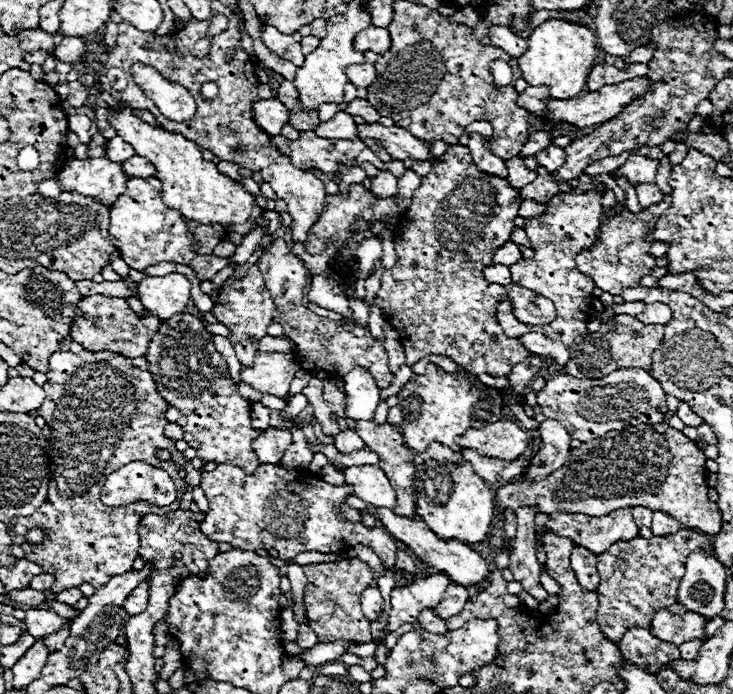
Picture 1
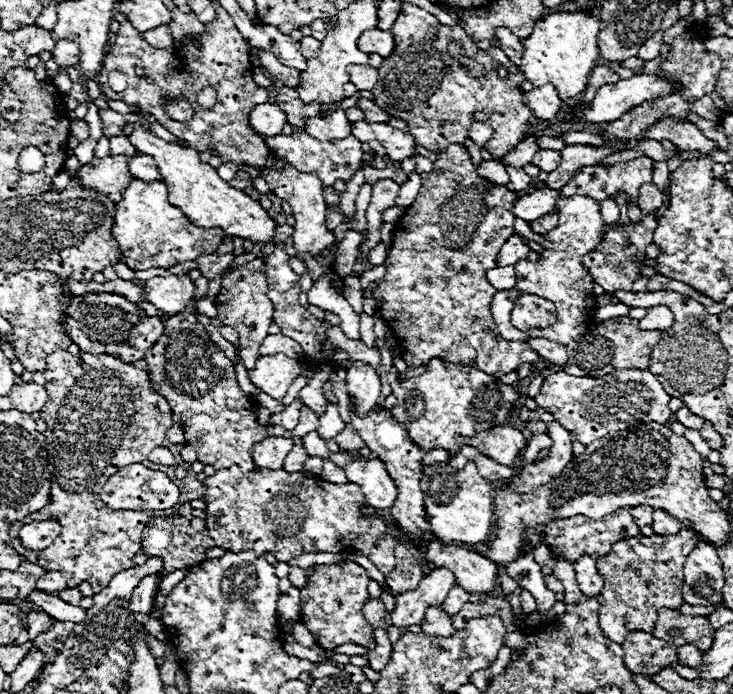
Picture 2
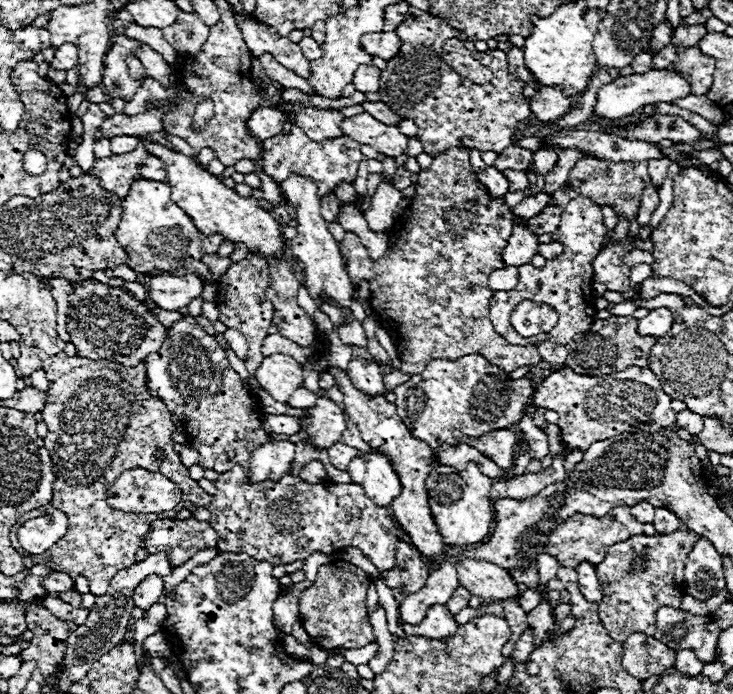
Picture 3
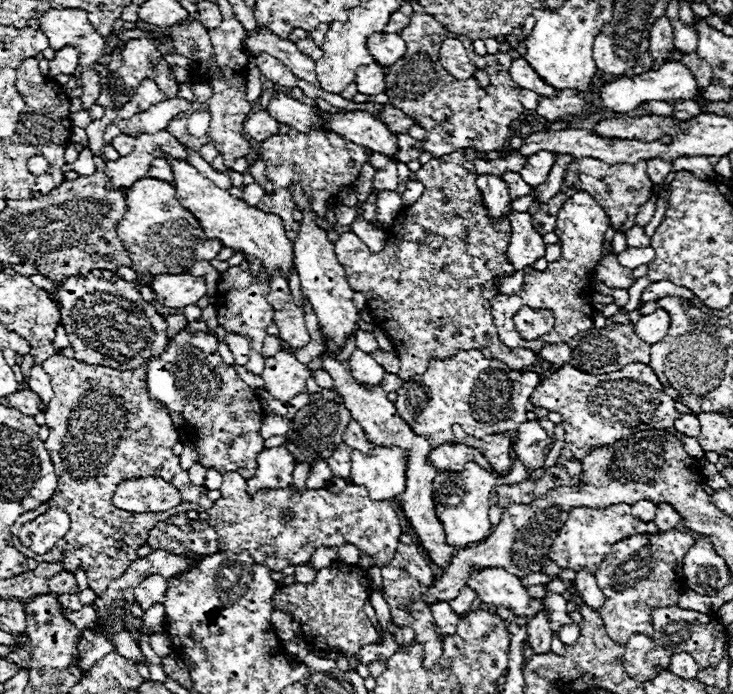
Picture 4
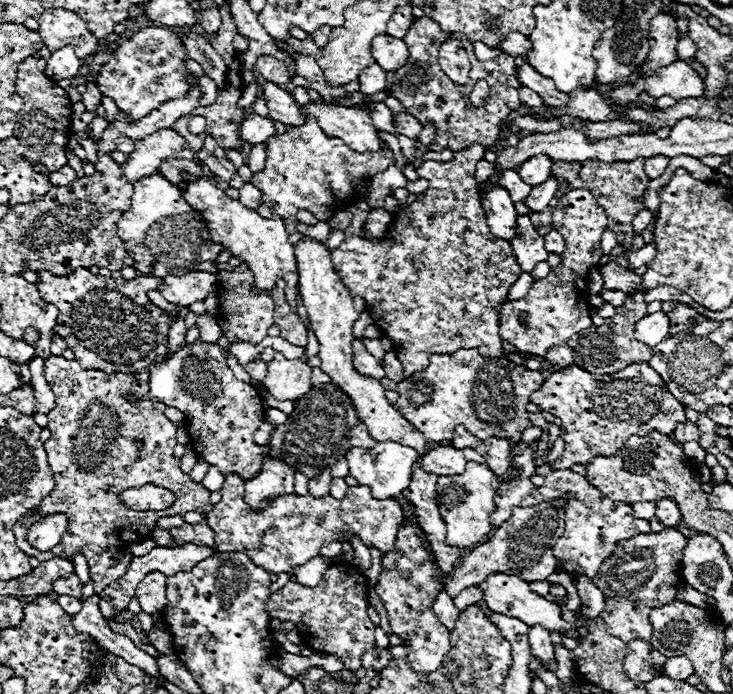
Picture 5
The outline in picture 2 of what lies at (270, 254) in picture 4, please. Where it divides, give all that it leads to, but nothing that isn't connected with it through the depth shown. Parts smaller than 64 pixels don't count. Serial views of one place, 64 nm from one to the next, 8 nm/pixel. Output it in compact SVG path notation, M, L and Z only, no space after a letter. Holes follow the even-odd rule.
M134 124L132 132L128 134L128 140L130 144L136 146L140 154L152 156L156 160L160 176L162 176L160 180L168 188L168 202L180 208L184 216L192 220L192 224L200 228L214 228L214 226L222 228L224 234L230 238L240 236L244 240L250 238L252 242L264 242L264 244L272 242L276 226L274 226L274 220L268 216L268 212L260 206L260 202L256 202L242 190L236 190L226 180L222 180L216 174L216 168L200 160L198 150L194 150L192 146L166 142L158 138L156 134L152 134L148 128L144 128L142 124Z

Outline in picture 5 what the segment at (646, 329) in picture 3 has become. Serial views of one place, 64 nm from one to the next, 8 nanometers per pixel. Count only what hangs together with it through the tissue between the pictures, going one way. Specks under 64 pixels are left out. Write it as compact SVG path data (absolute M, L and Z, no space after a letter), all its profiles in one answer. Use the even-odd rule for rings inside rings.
M660 310L654 314L644 316L638 324L636 324L636 338L648 346L656 346L662 340L668 338L668 328L670 328L670 320L668 316Z

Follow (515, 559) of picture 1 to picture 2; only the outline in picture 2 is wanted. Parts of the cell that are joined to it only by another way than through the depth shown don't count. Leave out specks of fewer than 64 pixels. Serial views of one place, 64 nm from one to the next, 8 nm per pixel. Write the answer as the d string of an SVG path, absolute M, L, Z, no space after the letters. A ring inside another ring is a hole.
M532 550L524 552L520 558L516 558L514 562L510 562L506 566L506 574L510 578L514 578L520 584L522 590L528 590L536 598L538 610L542 614L548 614L550 608L556 604L554 592L550 592L546 588L544 578L542 578L542 568L534 560L534 552Z

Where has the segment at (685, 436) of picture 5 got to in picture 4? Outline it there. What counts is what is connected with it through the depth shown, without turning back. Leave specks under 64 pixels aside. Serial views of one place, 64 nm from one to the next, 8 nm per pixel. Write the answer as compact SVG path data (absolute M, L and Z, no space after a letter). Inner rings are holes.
M682 414L682 416L674 422L674 428L676 428L680 434L686 434L686 436L694 436L694 438L700 436L700 422L698 422L698 416L696 416L696 414Z

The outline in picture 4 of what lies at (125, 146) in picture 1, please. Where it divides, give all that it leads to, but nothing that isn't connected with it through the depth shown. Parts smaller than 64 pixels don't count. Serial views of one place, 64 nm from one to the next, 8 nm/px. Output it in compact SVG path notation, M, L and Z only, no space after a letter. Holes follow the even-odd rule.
M118 136L116 140L112 140L112 148L120 154L120 156L128 156L134 148L134 138L132 136Z

